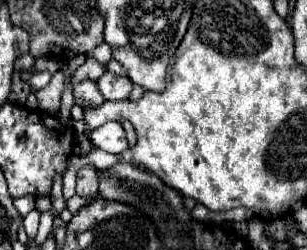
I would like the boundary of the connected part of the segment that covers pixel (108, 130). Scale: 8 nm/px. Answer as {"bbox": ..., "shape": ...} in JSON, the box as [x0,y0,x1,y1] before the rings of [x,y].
{"bbox":[91,122,127,152],"shape":[[[105,122],[103,126],[95,128],[91,132],[91,140],[97,148],[105,150],[105,152],[123,152],[127,148],[127,140],[125,140],[125,130],[119,122]]]}

